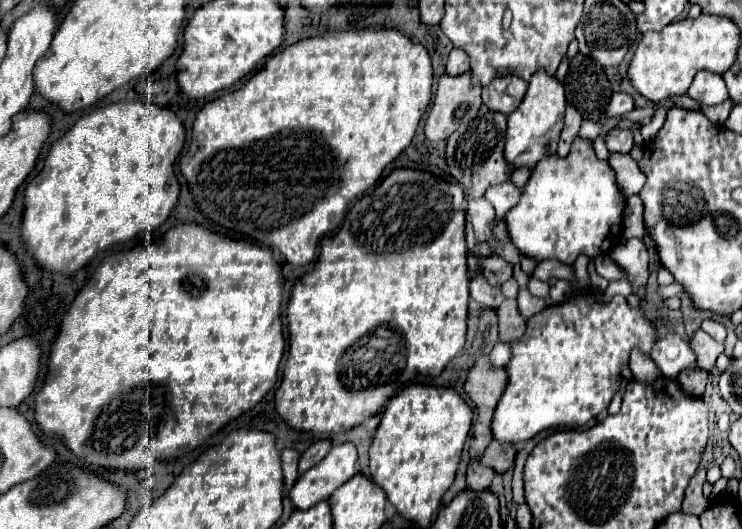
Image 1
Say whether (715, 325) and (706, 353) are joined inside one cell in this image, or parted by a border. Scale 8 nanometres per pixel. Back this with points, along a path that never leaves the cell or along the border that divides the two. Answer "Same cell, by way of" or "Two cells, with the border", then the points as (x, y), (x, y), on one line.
Two cells, with the border (701, 329), (702, 331), (705, 331), (707, 334), (709, 334), (711, 338), (717, 340), (717, 342), (723, 343)

